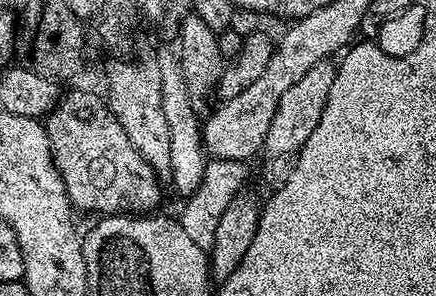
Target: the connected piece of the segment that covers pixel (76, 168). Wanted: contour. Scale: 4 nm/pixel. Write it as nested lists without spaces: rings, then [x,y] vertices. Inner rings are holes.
[[[93,91],[62,94],[47,116],[49,144],[55,165],[63,177],[69,202],[78,212],[153,213],[161,203],[162,180],[131,145],[123,125],[113,115],[108,102]]]

